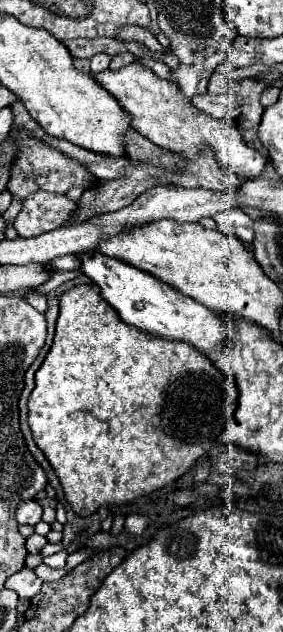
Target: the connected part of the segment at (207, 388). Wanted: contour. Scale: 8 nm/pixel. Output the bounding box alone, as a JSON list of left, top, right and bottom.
[28,285,238,517]

